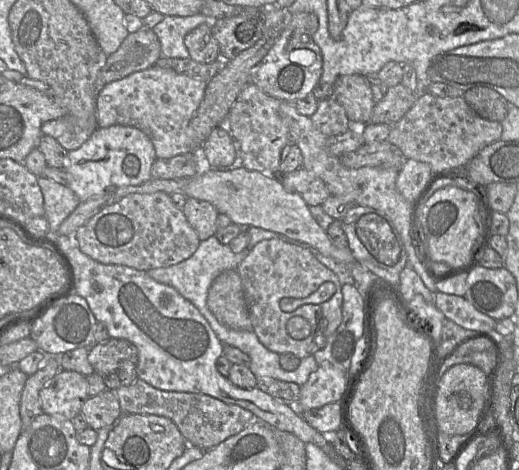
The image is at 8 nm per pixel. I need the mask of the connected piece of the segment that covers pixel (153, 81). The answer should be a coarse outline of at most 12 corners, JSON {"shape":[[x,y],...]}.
{"shape":[[156,65],[106,84],[98,127],[150,138],[157,158],[198,148],[206,81]]}

